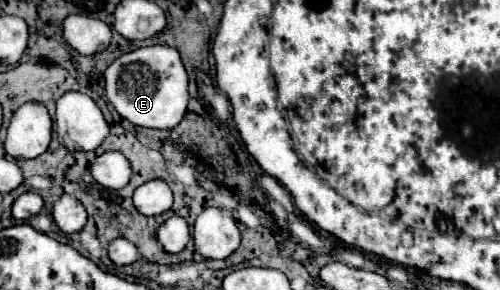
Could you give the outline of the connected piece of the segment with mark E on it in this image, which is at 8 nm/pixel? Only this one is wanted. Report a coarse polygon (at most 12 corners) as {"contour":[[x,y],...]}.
{"contour":[[152,45],[104,71],[132,125],[174,129],[190,101],[178,51]]}

